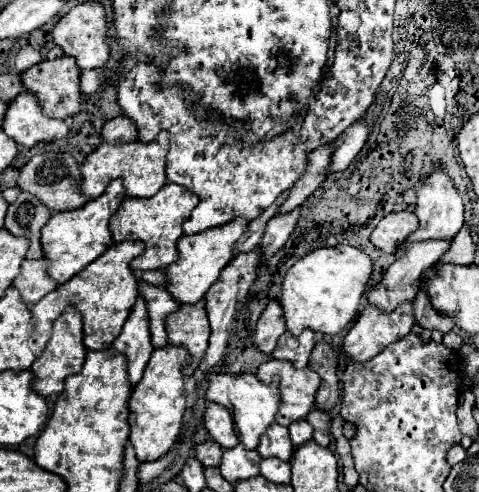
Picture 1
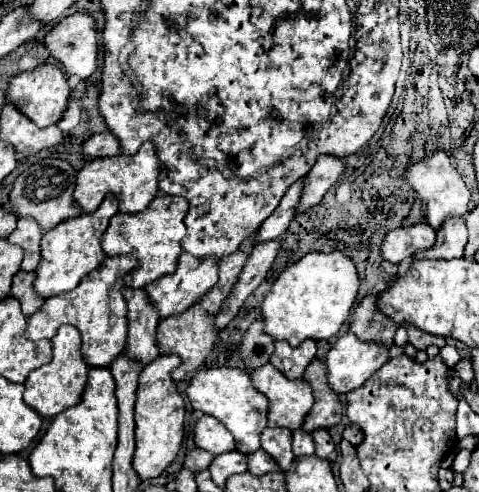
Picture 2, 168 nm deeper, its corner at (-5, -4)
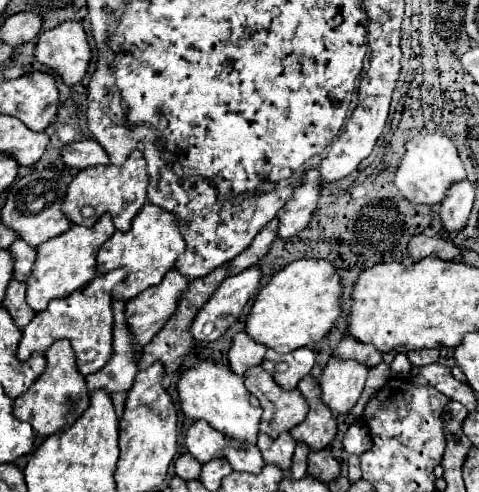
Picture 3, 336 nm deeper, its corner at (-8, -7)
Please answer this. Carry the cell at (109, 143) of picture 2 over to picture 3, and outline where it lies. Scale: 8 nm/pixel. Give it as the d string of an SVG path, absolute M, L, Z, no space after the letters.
M84 139L62 147L62 161L68 167L86 169L92 165L108 165L108 153L96 139Z

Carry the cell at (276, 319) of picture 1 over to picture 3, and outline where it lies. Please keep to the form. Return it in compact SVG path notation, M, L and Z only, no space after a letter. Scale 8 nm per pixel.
M238 333L234 337L234 343L228 351L228 359L230 359L230 369L236 371L236 375L244 375L250 367L256 367L264 361L268 347L254 341L248 333Z

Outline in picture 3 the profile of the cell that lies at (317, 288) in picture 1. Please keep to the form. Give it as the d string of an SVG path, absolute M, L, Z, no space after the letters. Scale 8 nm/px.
M300 259L278 271L266 287L260 289L254 307L246 319L246 333L258 343L290 353L298 347L312 347L322 341L342 315L340 307L342 279L338 269L326 259Z

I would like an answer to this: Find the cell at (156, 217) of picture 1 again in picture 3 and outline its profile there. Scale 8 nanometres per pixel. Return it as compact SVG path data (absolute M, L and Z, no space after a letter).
M146 203L140 209L140 213L134 217L130 231L126 231L126 233L116 231L108 239L108 243L104 243L100 247L100 251L96 255L98 273L102 275L102 273L108 273L108 271L118 269L118 267L130 267L128 277L112 289L114 299L128 301L128 299L136 297L138 293L142 293L144 289L158 285L164 279L164 275L176 265L176 259L184 249L186 249L186 243L180 235L176 215L158 207L158 205Z

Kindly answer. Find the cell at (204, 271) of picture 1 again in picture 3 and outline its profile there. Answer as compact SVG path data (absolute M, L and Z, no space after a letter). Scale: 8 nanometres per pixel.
M172 269L164 275L162 283L148 287L148 291L142 291L136 299L126 303L126 321L140 347L146 345L164 323L168 323L190 283L192 279L180 275L178 269Z

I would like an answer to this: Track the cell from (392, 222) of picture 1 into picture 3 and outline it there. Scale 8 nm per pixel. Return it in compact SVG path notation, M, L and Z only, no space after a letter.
M414 235L408 243L408 255L414 261L420 261L424 257L440 257L444 261L454 259L456 255L460 255L460 251L446 239L442 239L440 235Z

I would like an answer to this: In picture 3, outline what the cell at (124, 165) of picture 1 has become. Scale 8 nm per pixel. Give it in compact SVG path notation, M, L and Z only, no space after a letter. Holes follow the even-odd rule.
M136 151L128 157L124 167L116 165L94 165L88 169L78 171L74 181L68 185L68 193L64 199L64 213L68 213L68 219L76 225L94 225L102 213L110 213L112 221L118 231L128 231L130 221L138 215L146 199L148 189L148 167L146 159ZM90 205L94 209L92 217L82 217L82 207Z

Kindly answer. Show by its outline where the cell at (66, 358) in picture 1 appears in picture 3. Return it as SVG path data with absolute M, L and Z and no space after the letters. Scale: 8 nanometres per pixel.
M56 341L46 353L46 361L46 371L32 383L32 387L24 395L14 399L14 415L20 421L30 423L34 431L44 437L56 433L60 427L70 427L90 405L90 391L86 387L84 375L76 367L76 355L70 341Z

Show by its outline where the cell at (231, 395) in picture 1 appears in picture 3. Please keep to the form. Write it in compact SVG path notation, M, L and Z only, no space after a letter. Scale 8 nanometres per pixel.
M200 361L188 371L182 373L178 381L178 399L180 409L186 417L192 419L204 419L224 435L240 441L240 443L256 443L256 437L260 433L260 403L258 399L246 389L244 377L236 375L226 365L216 365L210 361Z

